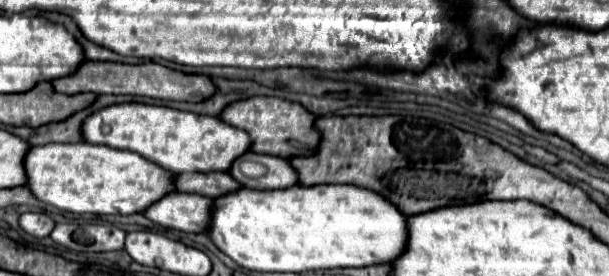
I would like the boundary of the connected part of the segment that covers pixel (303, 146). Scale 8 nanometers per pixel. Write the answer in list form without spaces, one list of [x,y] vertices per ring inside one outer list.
[[[249,97],[235,103],[229,103],[221,111],[221,121],[243,129],[251,137],[251,151],[253,153],[267,153],[275,157],[291,157],[291,155],[311,155],[319,143],[317,129],[313,127],[315,117],[305,111],[299,103],[291,103],[279,97]]]

